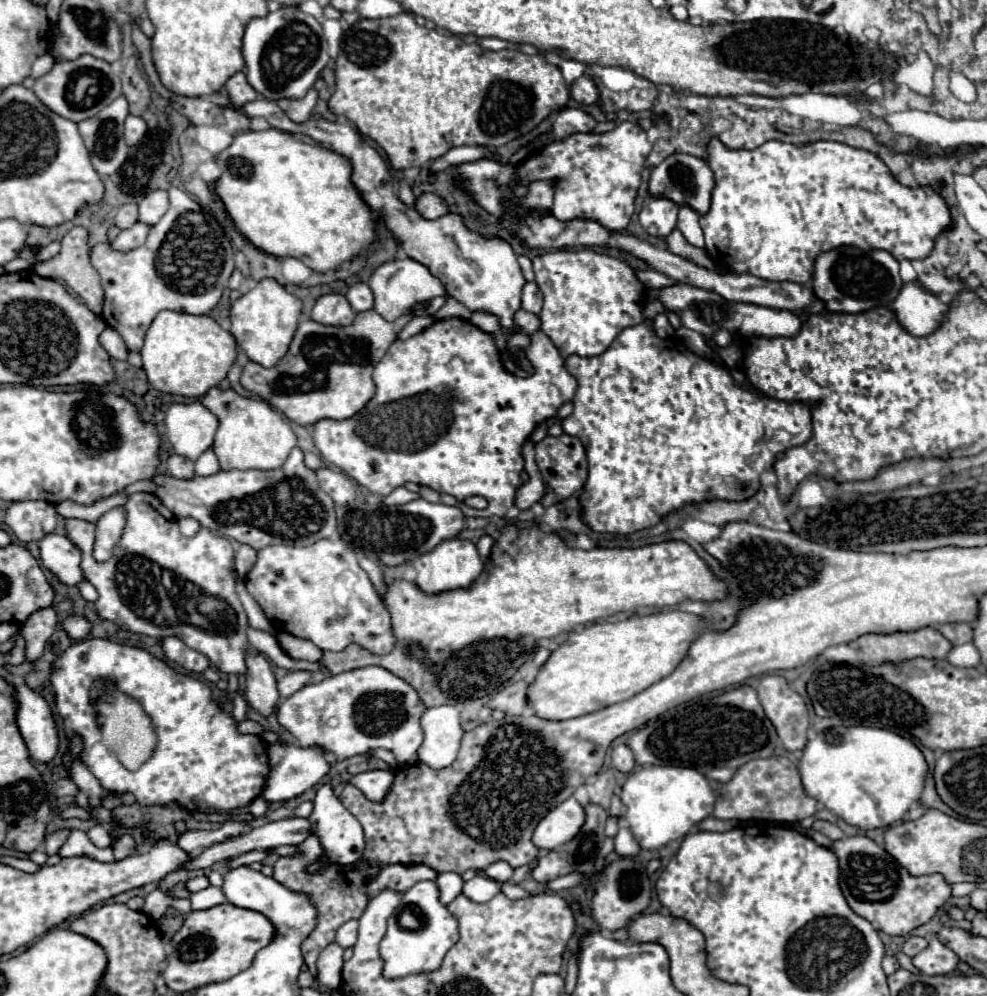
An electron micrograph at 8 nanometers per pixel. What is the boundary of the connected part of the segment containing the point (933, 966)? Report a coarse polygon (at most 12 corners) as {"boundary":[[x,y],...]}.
{"boundary":[[935,936],[913,956],[929,976],[955,972],[959,958]]}

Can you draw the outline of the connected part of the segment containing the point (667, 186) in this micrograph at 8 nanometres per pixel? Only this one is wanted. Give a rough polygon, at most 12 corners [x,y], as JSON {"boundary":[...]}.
{"boundary":[[673,154],[651,170],[649,194],[701,216],[713,172],[703,158]]}

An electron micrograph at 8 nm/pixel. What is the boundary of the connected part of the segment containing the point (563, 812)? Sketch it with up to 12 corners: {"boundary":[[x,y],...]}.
{"boundary":[[571,796],[535,828],[533,844],[555,850],[585,822]]}

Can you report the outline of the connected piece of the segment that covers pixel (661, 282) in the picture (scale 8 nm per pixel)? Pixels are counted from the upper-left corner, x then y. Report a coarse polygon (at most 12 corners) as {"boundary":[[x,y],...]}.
{"boundary":[[635,270],[635,276],[647,288],[663,288],[675,280],[655,270]]}

